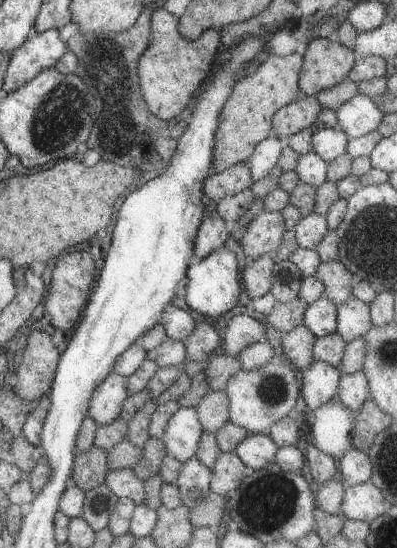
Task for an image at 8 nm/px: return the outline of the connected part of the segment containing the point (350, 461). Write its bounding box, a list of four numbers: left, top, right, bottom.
[336,447,371,489]

